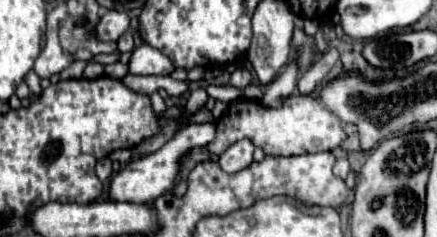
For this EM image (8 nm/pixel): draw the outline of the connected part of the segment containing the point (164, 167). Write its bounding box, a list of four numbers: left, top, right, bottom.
[110,124,214,204]

